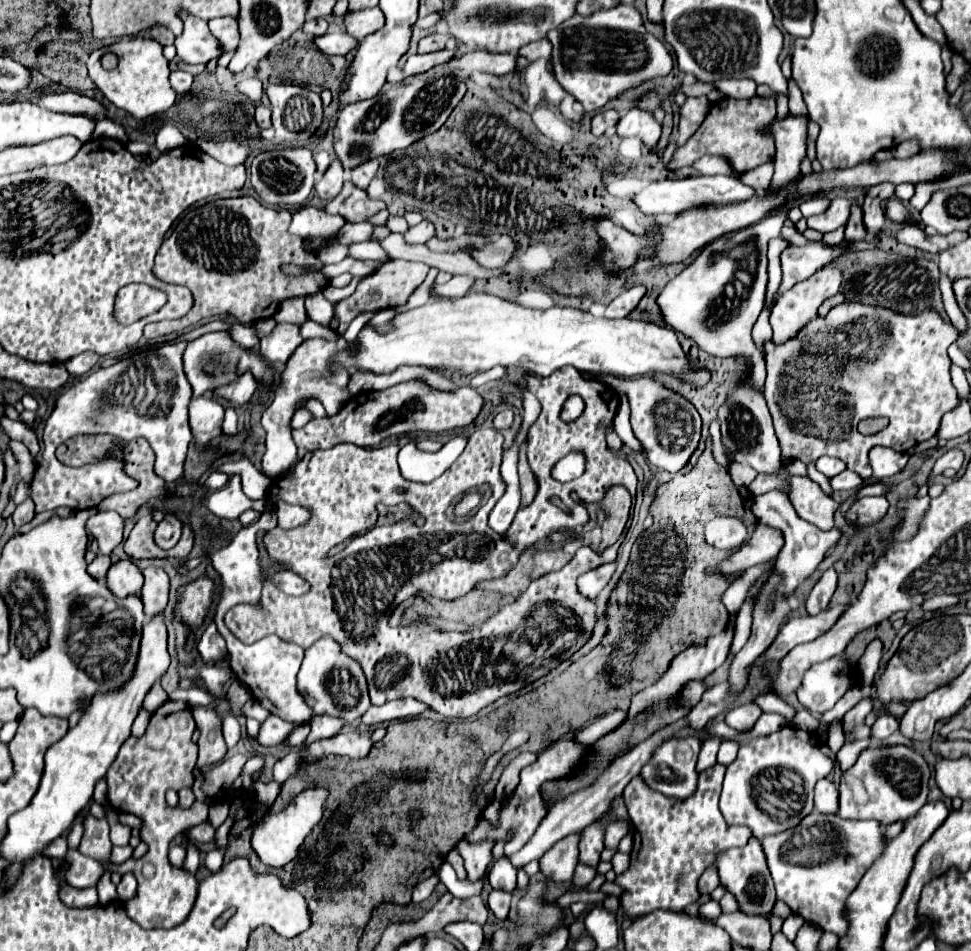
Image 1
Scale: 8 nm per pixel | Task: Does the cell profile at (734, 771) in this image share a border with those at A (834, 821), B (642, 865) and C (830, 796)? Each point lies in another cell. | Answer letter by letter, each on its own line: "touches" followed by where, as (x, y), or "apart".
A: touches (789, 829)
B: touches (721, 811)
C: touches (813, 792)

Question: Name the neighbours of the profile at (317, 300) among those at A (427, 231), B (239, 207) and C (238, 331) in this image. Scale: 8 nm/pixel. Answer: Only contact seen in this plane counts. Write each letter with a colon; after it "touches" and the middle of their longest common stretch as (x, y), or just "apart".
A: apart
B: touches (312, 293)
C: apart

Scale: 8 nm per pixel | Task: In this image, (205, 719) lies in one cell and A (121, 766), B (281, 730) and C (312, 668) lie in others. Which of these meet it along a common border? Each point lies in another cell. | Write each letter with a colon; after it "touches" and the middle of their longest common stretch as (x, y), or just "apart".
A: touches (197, 755)
B: apart
C: apart

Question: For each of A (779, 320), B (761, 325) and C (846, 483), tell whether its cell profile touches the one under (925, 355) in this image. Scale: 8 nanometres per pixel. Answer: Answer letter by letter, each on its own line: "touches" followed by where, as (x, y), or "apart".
A: touches (796, 334)
B: touches (764, 346)
C: touches (855, 472)

